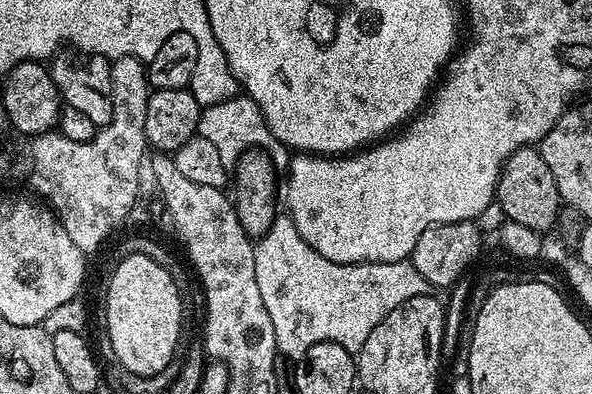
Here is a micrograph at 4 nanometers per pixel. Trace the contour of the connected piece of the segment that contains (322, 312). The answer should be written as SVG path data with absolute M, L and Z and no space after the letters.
M278 214L272 222L271 228L264 235L258 237L254 244L254 265L256 266L256 286L260 286L260 298L264 298L264 310L268 310L268 318L272 318L276 349L281 355L283 352L284 355L291 356L291 361L294 362L301 360L307 350L316 346L316 342L324 342L325 340L336 342L349 352L358 353L364 346L364 342L368 342L368 334L372 334L372 330L376 330L376 326L380 326L380 322L384 322L384 318L388 314L392 314L392 310L396 310L396 306L400 306L400 302L408 302L408 298L427 295L432 288L428 281L420 278L420 274L409 259L396 262L372 262L371 264L341 264L324 258L324 254L312 250L312 246L308 246L304 242L304 238L300 238L289 214Z

